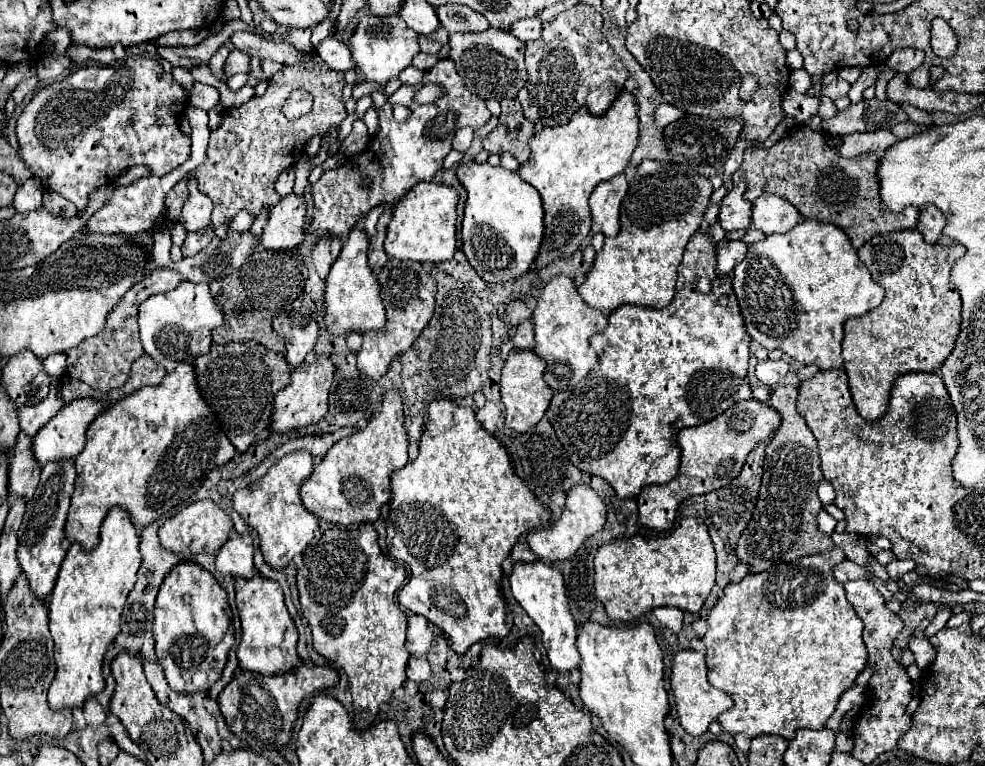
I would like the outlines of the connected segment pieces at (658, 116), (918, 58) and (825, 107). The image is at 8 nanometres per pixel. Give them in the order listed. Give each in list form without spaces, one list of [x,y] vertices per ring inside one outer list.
[[[663,105],[663,107],[659,107],[659,111],[655,111],[655,123],[659,123],[659,127],[665,127],[665,125],[677,121],[679,117],[683,117],[683,111],[673,105]]]
[[[899,49],[895,51],[887,61],[885,61],[891,69],[909,75],[911,71],[915,71],[921,63],[923,63],[923,53],[919,49]]]
[[[819,95],[819,99],[821,99],[819,117],[821,117],[821,119],[831,119],[831,117],[835,117],[835,115],[837,115],[837,107],[835,107],[835,103],[833,103],[831,99],[827,99],[825,95]]]

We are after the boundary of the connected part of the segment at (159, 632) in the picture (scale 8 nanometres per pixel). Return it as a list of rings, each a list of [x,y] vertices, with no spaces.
[[[183,561],[167,573],[155,599],[153,637],[157,659],[161,661],[167,683],[173,691],[207,691],[221,677],[227,653],[235,641],[231,607],[225,589],[199,563]]]

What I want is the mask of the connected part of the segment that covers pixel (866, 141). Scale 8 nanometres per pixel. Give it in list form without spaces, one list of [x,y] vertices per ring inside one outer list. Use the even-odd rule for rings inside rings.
[[[881,129],[881,131],[873,131],[873,133],[853,133],[853,135],[841,137],[841,139],[843,139],[843,145],[841,145],[843,157],[857,157],[861,153],[883,155],[887,151],[887,147],[891,147],[899,141],[889,129]]]

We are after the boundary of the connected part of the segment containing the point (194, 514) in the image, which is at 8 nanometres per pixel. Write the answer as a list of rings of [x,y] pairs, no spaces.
[[[203,499],[203,501],[195,501],[195,503],[187,505],[177,515],[167,519],[159,527],[159,539],[167,551],[175,551],[175,553],[187,553],[187,551],[191,551],[191,553],[217,553],[223,547],[223,543],[229,539],[231,531],[233,531],[231,517],[217,503]]]

